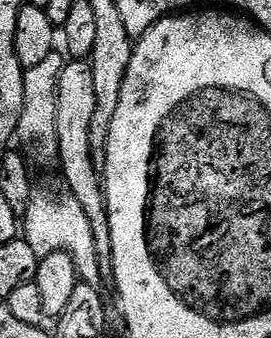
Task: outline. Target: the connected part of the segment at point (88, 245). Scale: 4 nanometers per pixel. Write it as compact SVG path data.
M36 190L29 201L29 209L21 216L21 238L32 247L40 259L49 253L69 253L77 265L80 276L95 277L99 274L97 241L93 241L93 229L85 209L69 193L50 195L47 191Z

